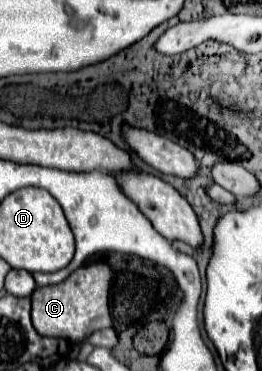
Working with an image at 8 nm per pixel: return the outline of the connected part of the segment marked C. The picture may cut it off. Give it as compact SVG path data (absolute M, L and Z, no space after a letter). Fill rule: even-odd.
M93 263L87 267L79 267L71 277L67 277L61 285L37 287L31 295L33 301L33 327L43 337L69 339L73 343L85 341L91 333L107 329L113 325L109 313L109 289L111 289L113 271L107 263Z

